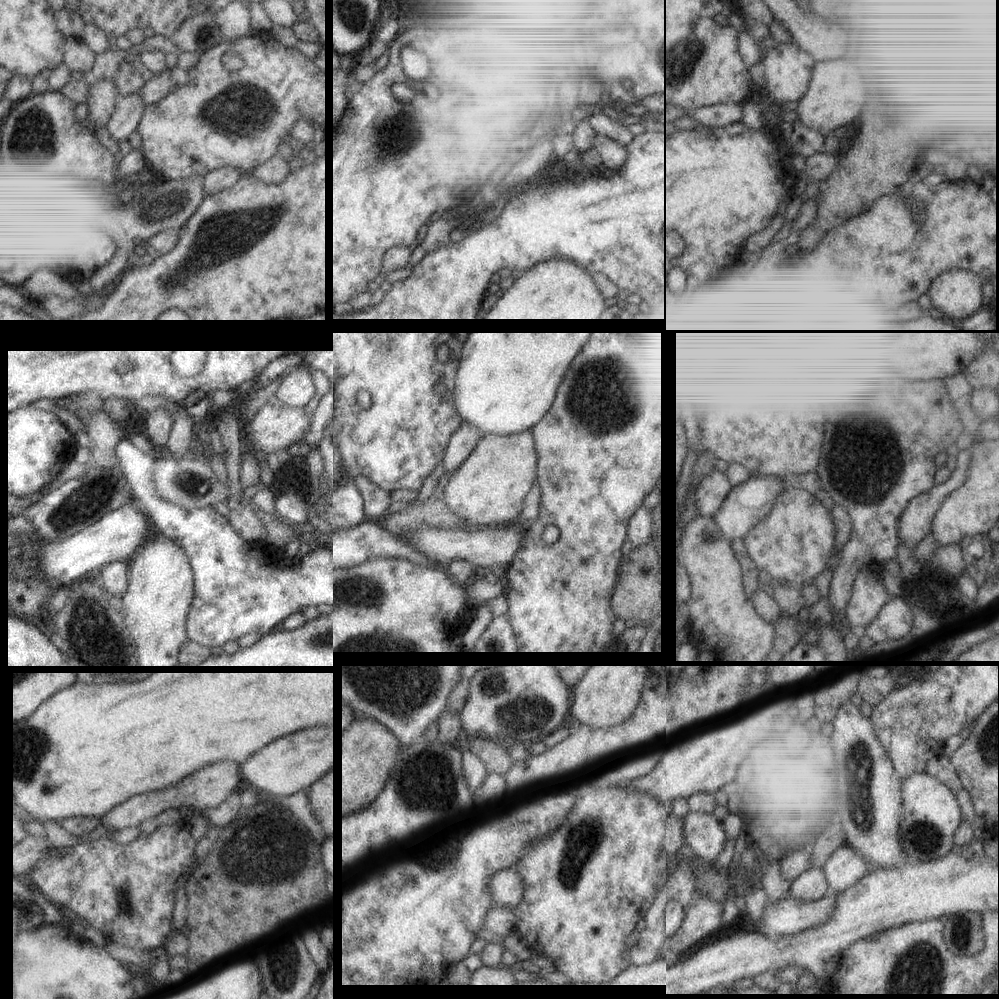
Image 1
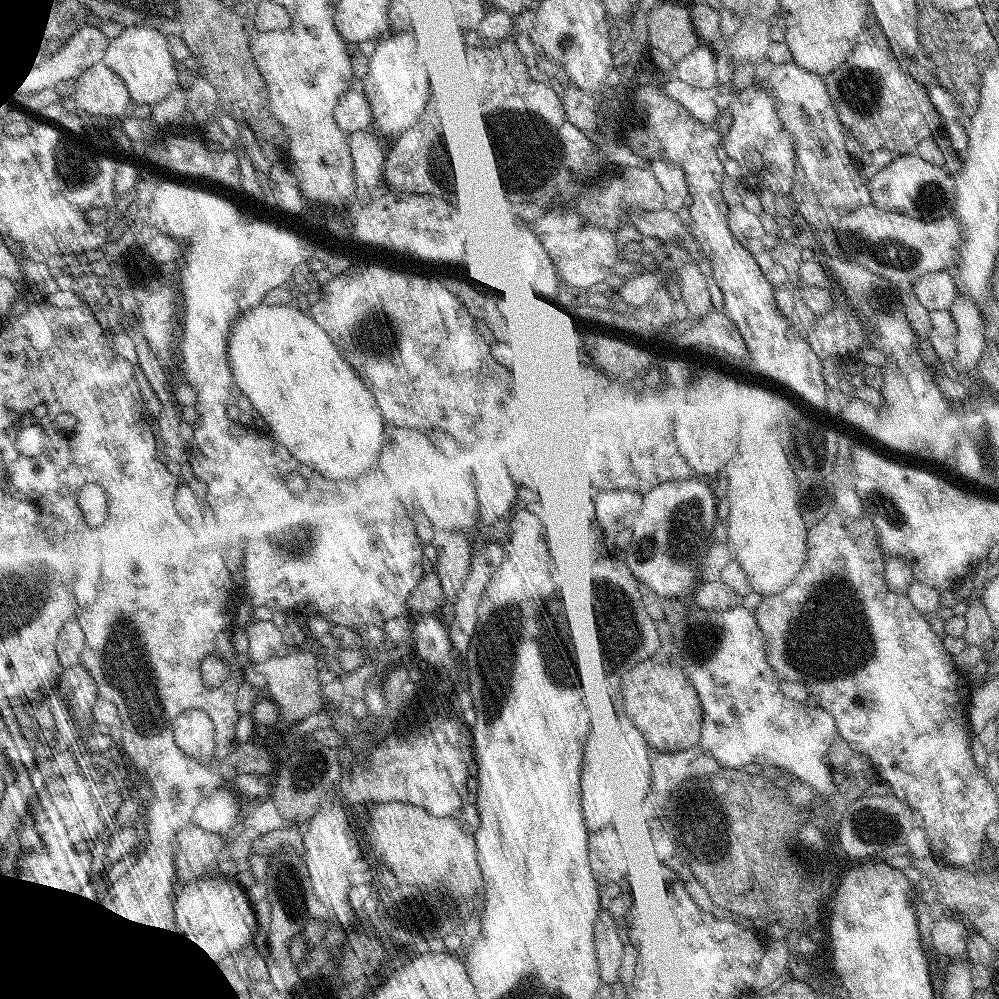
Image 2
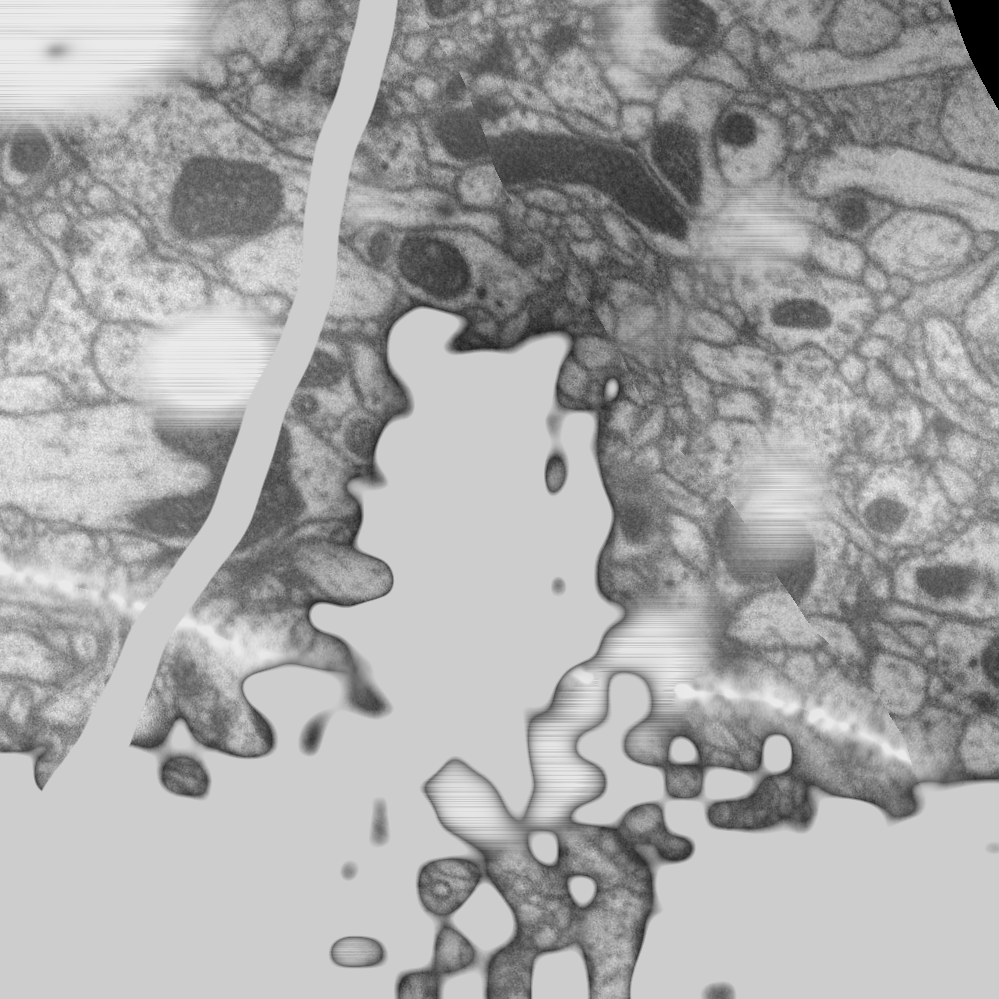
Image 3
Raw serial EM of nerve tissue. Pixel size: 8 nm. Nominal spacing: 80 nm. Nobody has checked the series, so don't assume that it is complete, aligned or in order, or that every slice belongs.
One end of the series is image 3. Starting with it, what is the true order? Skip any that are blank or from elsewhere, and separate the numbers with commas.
3, 2, 1

